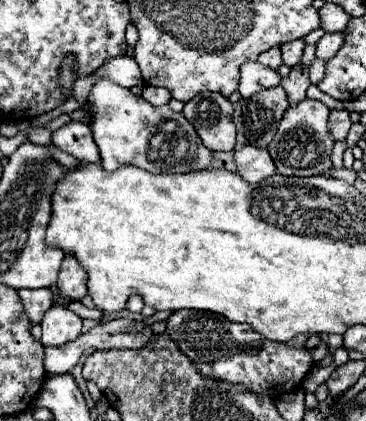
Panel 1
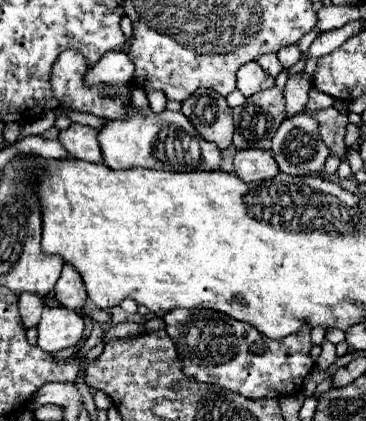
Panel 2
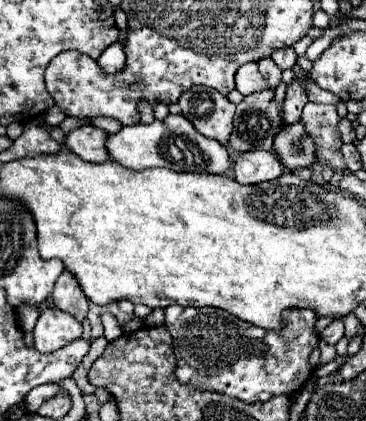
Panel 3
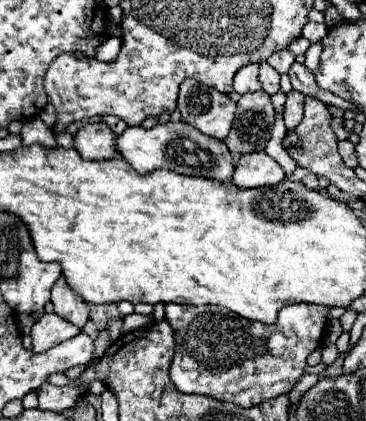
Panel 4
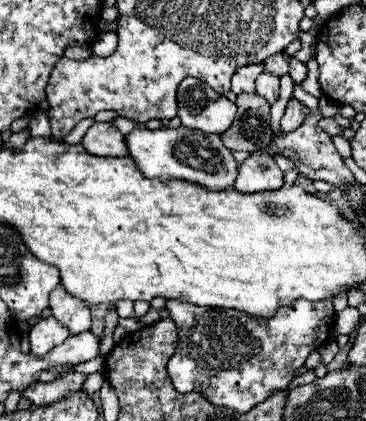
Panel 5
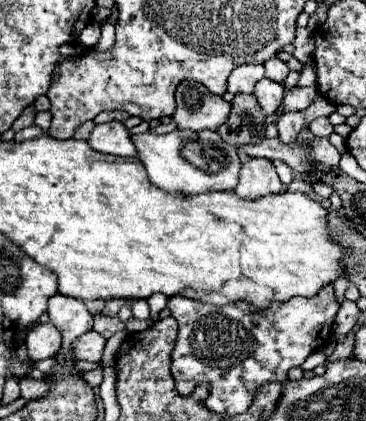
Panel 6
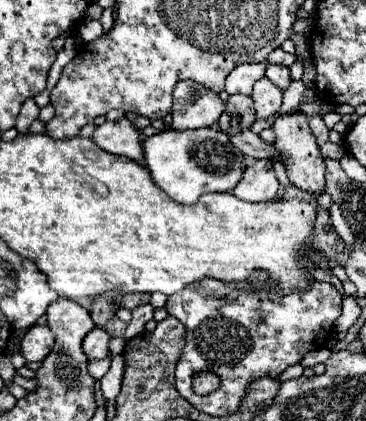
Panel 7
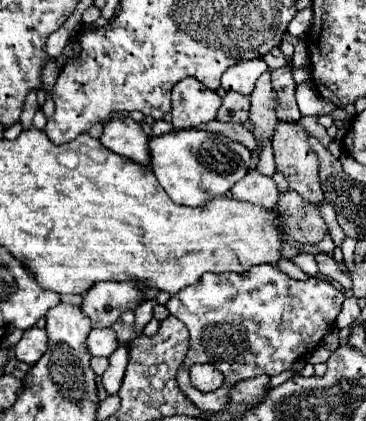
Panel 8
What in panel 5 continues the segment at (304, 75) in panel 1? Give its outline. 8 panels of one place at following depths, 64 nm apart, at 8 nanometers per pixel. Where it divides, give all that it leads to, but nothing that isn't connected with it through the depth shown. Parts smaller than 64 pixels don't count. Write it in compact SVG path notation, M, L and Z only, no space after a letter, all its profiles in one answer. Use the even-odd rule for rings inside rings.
M292 98L288 102L288 106L286 106L286 112L284 112L282 120L280 120L282 134L294 132L298 126L302 126L302 122L306 120L306 116L308 116L308 108L302 102L298 102L296 98Z

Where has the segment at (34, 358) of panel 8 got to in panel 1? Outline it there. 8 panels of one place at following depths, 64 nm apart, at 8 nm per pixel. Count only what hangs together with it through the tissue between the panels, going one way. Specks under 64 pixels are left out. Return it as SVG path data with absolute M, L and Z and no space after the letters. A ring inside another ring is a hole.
M52 306L42 318L42 346L62 346L82 332L82 318L62 306Z

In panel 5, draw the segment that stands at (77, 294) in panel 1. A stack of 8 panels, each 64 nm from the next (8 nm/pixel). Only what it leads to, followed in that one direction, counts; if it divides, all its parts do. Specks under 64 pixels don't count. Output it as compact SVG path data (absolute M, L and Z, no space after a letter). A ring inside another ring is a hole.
M58 286L56 292L52 292L50 310L52 310L52 316L70 330L70 336L90 330L92 320L90 320L90 310L86 302L76 300L74 296L68 296L68 292L62 290L62 286Z

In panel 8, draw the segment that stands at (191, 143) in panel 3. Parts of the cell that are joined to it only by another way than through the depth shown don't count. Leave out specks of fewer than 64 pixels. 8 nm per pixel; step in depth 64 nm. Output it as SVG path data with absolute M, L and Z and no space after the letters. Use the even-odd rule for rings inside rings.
M180 130L150 138L152 172L160 186L176 204L202 206L212 198L230 194L232 186L242 180L250 170L250 150L226 136L202 132L202 130Z

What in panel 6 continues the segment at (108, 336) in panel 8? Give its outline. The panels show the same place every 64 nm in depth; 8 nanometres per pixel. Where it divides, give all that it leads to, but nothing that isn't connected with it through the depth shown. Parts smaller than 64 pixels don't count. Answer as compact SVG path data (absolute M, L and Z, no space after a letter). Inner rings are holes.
M90 330L84 336L80 336L80 340L76 340L76 344L74 344L74 356L78 356L78 360L100 362L104 346L106 346L106 338L102 334Z

